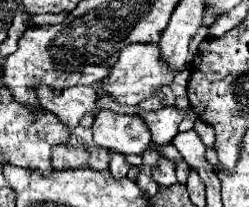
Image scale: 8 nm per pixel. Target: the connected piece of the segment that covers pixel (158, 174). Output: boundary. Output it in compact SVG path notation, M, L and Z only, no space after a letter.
M162 159L158 161L158 167L152 171L152 179L158 183L158 185L172 185L176 183L176 169L174 169L174 163L170 159Z

